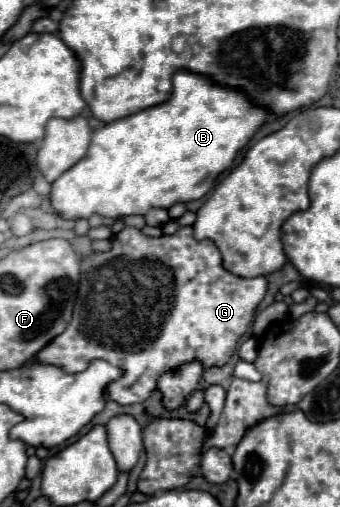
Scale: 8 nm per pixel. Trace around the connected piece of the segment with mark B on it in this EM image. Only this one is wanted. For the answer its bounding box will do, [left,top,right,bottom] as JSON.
[51,70,267,220]

